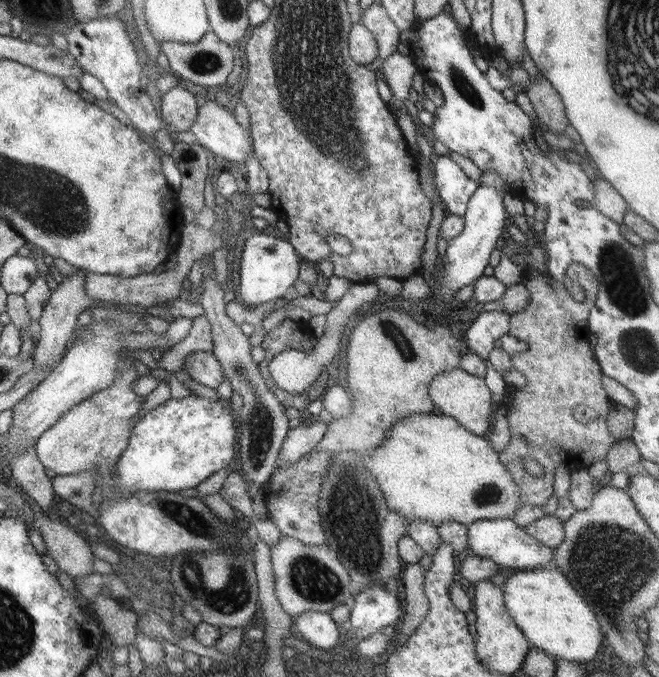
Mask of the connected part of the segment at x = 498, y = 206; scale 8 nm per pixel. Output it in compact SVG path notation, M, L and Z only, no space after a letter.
M480 185L467 204L467 211L463 217L464 230L460 236L448 241L446 263L441 262L438 267L438 277L441 281L436 285L440 290L440 296L445 303L450 303L450 297L468 284L472 284L484 274L484 268L488 266L490 254L498 244L498 238L502 236L502 230L506 226L506 206L504 197L492 186Z

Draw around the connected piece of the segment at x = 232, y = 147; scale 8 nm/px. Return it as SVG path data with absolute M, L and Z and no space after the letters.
M208 101L198 110L198 117L189 128L196 136L196 142L210 152L210 155L222 156L232 162L241 162L244 166L245 160L252 154L252 140L245 128L237 123L235 114L232 114L224 106L217 102Z

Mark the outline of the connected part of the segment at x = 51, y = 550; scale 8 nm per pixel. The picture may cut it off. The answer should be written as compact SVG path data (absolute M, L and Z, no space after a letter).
M43 513L36 517L34 526L41 532L47 554L57 562L59 570L73 579L84 578L95 572L95 556L90 549L90 541L87 536L80 535L79 529L64 525Z

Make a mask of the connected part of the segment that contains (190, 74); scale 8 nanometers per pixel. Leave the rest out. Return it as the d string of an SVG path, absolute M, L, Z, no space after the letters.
M210 30L202 37L202 40L195 43L160 41L159 46L169 60L171 70L180 79L186 78L205 88L222 86L228 80L234 66L232 48Z

